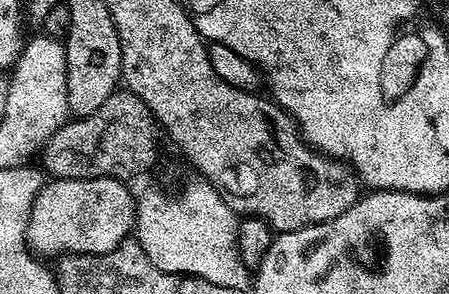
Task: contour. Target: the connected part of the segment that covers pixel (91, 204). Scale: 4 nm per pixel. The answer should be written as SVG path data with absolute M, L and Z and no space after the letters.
M65 177L51 179L44 184L43 189L35 197L31 205L31 213L27 216L25 241L32 254L43 257L62 258L64 255L78 255L81 253L108 253L116 249L121 242L128 240L129 234L135 228L136 198L131 197L128 186L111 177L101 179L77 179Z

